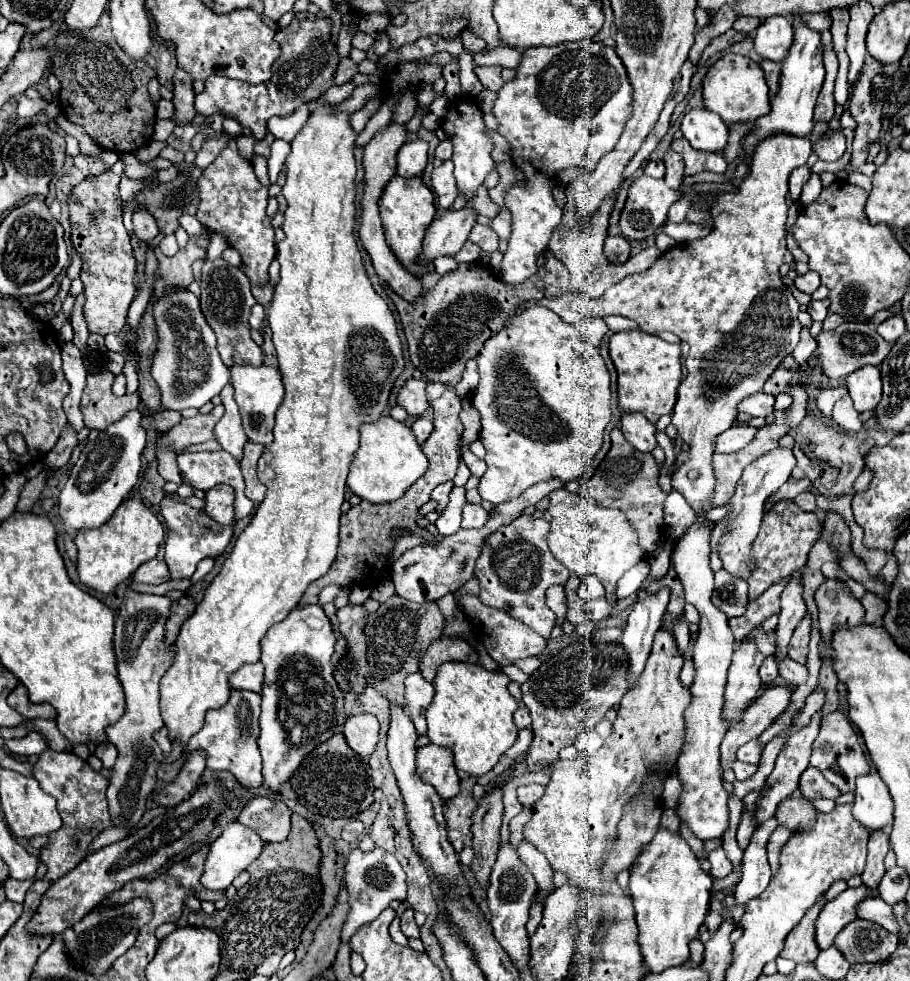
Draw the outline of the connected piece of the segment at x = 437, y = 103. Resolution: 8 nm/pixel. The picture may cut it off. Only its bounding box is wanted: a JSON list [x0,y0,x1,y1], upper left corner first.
[431,98,449,120]

